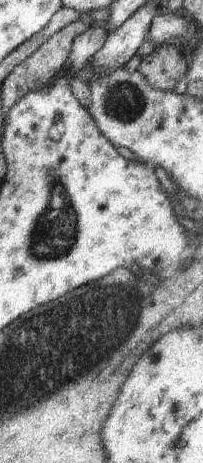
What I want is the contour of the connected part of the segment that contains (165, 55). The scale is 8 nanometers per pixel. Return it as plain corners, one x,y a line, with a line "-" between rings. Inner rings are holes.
170,44
156,46
141,61
138,72
157,91
174,91
179,80
186,78
187,60

